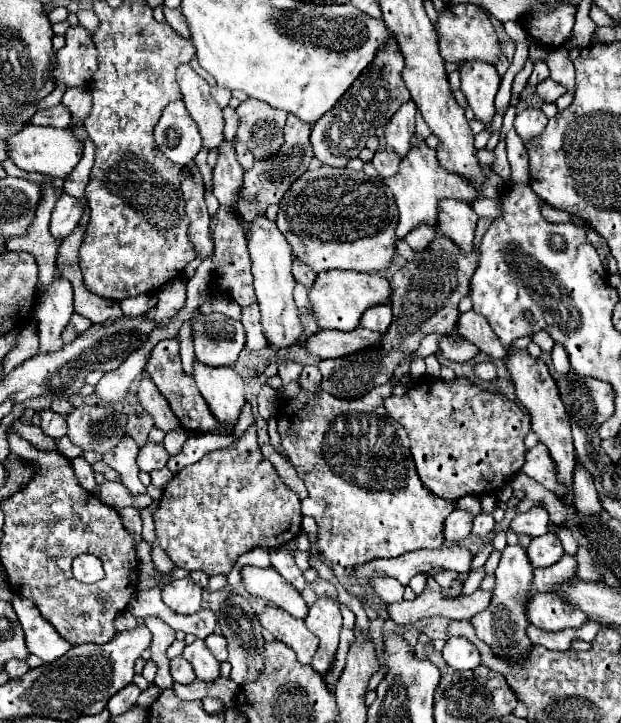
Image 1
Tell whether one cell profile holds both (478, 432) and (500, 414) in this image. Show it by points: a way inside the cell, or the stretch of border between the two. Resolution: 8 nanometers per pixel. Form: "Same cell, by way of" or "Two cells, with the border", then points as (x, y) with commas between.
Same cell, by way of (492, 425)

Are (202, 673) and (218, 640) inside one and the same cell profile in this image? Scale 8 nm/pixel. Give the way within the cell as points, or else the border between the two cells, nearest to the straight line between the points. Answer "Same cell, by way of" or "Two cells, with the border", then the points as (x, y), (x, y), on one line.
Two cells, with the border (204, 640), (207, 649), (210, 650), (210, 652), (214, 655), (214, 658), (216, 658), (216, 660), (218, 660), (218, 662), (220, 663)

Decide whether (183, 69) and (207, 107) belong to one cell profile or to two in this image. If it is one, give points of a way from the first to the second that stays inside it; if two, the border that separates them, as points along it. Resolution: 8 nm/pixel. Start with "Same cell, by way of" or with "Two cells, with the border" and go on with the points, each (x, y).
Same cell, by way of (205, 109)

